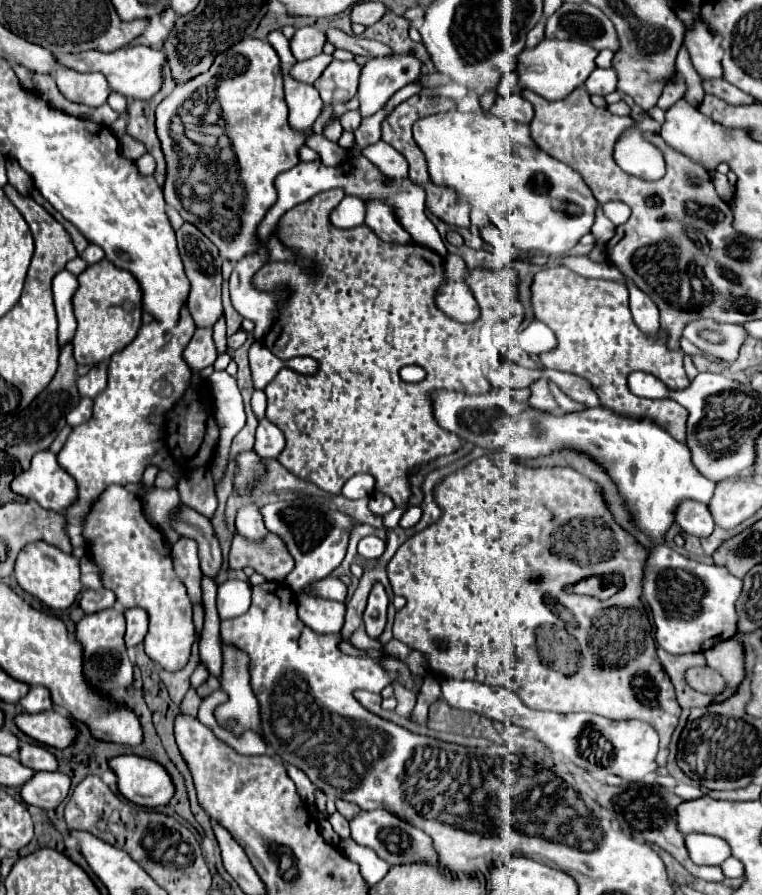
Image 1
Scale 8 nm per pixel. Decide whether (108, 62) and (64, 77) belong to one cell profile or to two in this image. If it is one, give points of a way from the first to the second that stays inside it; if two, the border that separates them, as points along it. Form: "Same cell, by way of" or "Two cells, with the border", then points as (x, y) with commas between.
Two cells, with the border (57, 65), (69, 67), (69, 69), (74, 69), (75, 71), (81, 73), (102, 73), (102, 76), (105, 76), (105, 79), (109, 84), (110, 90)

